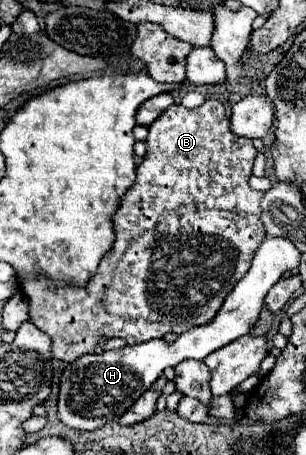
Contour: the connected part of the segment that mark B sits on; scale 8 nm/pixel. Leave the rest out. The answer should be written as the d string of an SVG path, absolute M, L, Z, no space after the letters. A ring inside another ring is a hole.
M208 99L198 109L186 109L184 105L168 107L150 125L150 133L146 139L146 147L148 147L146 157L142 165L136 169L136 185L126 193L114 217L114 219L126 219L130 227L146 227L146 229L130 243L130 227L114 227L116 243L104 255L98 273L92 277L92 281L86 287L52 289L48 279L38 277L32 281L32 285L36 283L36 287L22 289L22 293L28 299L30 313L34 315L34 319L30 321L52 339L52 351L56 359L72 363L82 355L94 353L102 337L106 339L122 337L126 339L128 345L136 345L150 339L162 339L166 333L180 335L192 327L209 323L215 317L222 307L224 297L250 269L254 251L260 247L264 239L262 221L260 221L260 199L264 193L248 185L258 151L252 147L250 139L236 137L228 129L230 129L230 121L220 101ZM124 319L146 319L154 323L124 321Z

